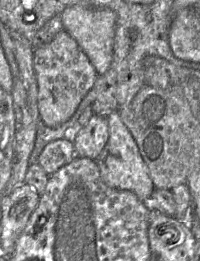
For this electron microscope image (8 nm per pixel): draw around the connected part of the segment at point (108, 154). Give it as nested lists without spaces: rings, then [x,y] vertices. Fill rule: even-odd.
[[[112,112],[107,116],[109,127],[108,141],[97,157],[102,180],[111,188],[133,192],[140,201],[144,202],[150,209],[150,198],[154,192],[154,184],[147,165],[145,164],[137,143],[124,125],[119,112]]]

